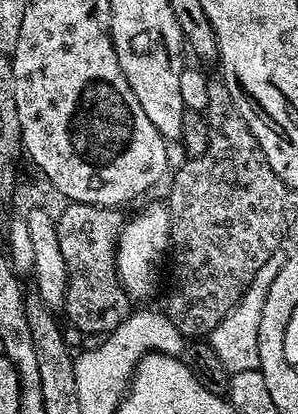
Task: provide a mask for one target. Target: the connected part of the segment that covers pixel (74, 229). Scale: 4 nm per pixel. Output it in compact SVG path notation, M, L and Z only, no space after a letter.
M73 201L65 206L58 213L60 246L68 272L63 312L68 313L74 328L84 333L107 335L118 328L134 309L133 298L128 296L120 280L120 270L116 267L116 247L122 225L112 221L113 210L103 205Z

